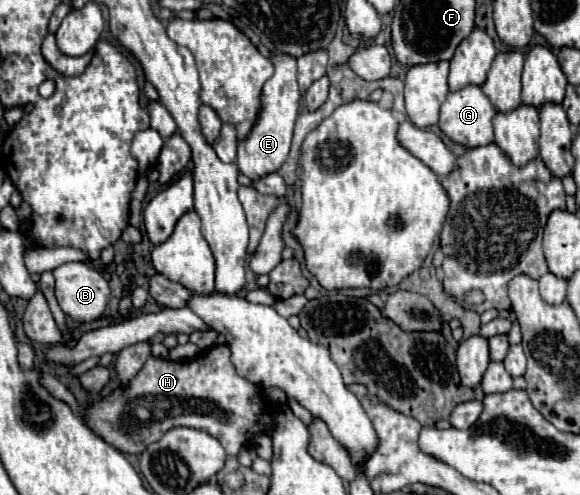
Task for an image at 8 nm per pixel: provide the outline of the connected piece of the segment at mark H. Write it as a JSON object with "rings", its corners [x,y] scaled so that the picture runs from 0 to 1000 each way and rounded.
{"rings":[[[381,695],[364,699],[353,715],[343,715],[329,731],[295,731],[257,719],[243,752],[219,780],[205,780],[188,800],[147,820],[147,857],[184,897],[219,917],[243,917],[257,893],[271,893],[295,861],[329,861],[374,885],[391,921],[409,921],[412,909],[422,897],[433,897],[447,877],[467,877],[474,869],[471,840],[450,836],[453,824],[457,808],[447,780],[409,760],[405,739],[398,735],[398,707],[391,695]]]}

